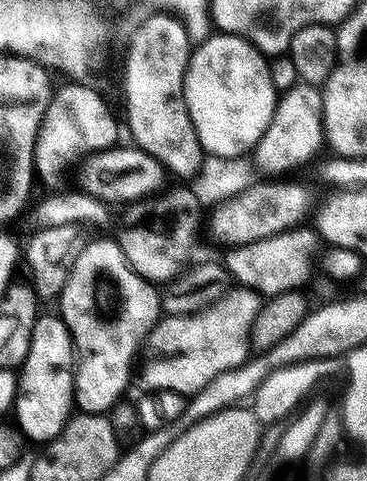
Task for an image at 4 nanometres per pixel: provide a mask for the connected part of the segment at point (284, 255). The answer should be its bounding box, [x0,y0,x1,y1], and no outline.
[227,225,319,297]

